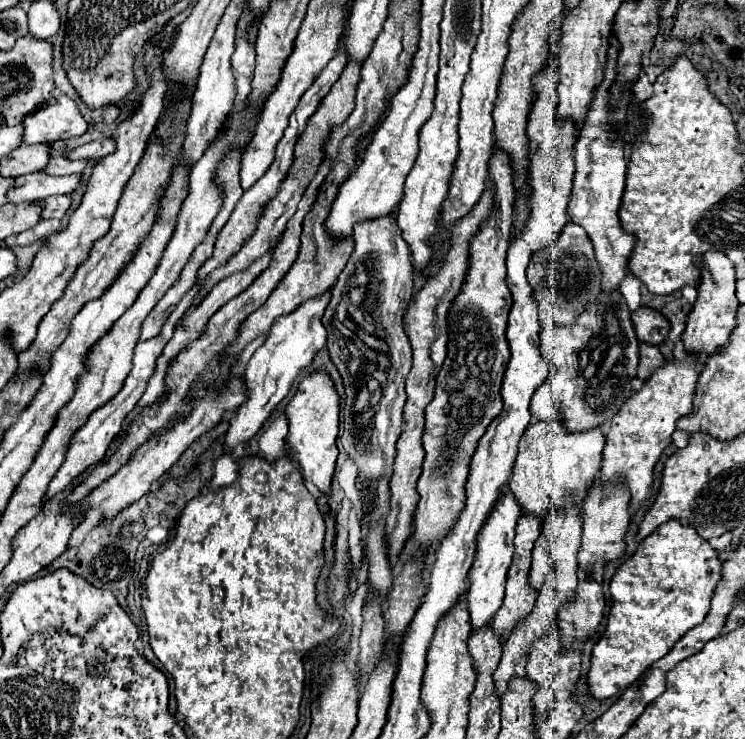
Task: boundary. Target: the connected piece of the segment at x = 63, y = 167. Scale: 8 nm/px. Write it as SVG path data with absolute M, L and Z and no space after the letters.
M52 157L52 161L48 163L48 169L44 173L48 173L48 175L72 175L72 173L82 173L86 169L86 165L88 165L86 159L72 161L68 157Z

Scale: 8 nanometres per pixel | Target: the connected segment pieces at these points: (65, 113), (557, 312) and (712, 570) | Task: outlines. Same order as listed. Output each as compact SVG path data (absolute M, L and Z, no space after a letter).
M58 95L52 105L42 107L36 113L28 113L22 123L24 143L54 143L88 131L88 121L84 121L76 101L66 95Z
M568 221L556 243L534 251L528 265L528 283L532 285L534 297L538 301L542 325L548 321L560 327L576 323L586 305L596 301L602 293L602 271L588 233L580 225Z
M668 521L660 525L656 533L648 535L636 553L628 557L612 577L612 607L606 623L606 633L598 639L592 651L592 667L588 673L590 693L596 699L610 699L624 693L624 689L632 685L652 663L662 659L686 631L696 627L706 617L720 577L722 561L718 557L718 551L712 549L710 543L696 533L696 529L684 527L678 521Z

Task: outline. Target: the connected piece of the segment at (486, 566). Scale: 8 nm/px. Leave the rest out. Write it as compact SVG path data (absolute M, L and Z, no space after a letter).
M504 493L500 503L496 505L496 509L492 511L492 519L488 519L484 529L480 531L478 551L476 551L476 565L472 567L472 573L468 575L470 589L468 589L468 595L466 595L472 631L488 627L492 623L496 611L502 607L504 589L506 589L506 573L512 565L514 535L516 535L518 517L520 517L520 509L516 509L516 501L512 501L510 493Z

